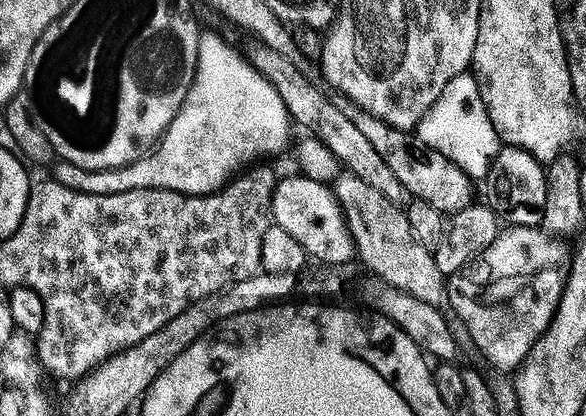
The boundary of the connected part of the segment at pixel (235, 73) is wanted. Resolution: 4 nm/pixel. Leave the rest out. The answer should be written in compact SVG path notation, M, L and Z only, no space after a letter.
M208 34L201 40L201 55L198 58L196 96L198 104L189 112L188 128L191 135L184 139L185 146L192 147L192 155L186 165L168 183L169 188L182 195L202 196L221 192L249 163L266 161L269 155L278 155L290 143L291 115L280 93L254 67L246 55L229 47L222 39Z

